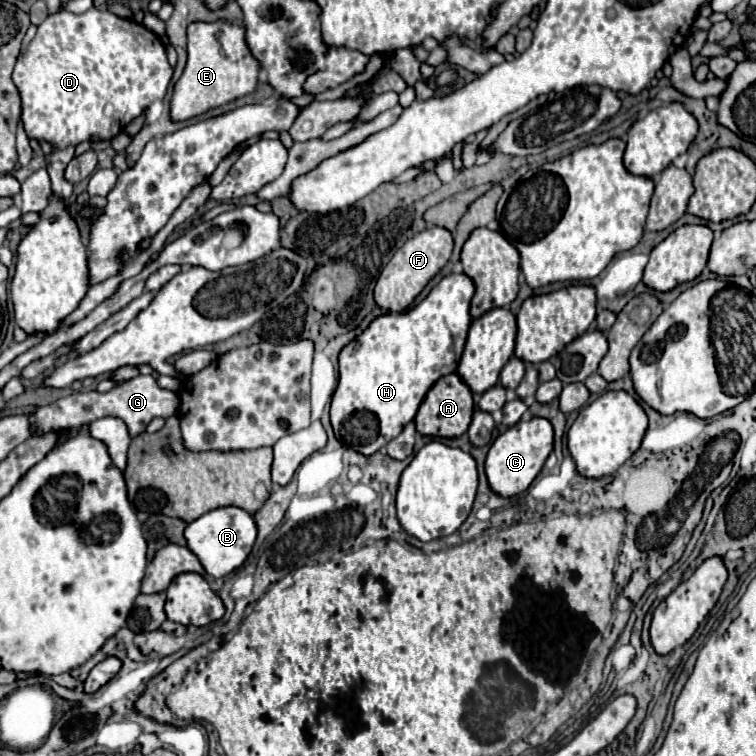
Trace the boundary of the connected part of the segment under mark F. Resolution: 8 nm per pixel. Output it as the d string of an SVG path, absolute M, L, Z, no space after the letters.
M431 226L431 228L425 228L423 232L415 234L413 238L409 238L395 252L395 256L389 260L389 264L383 268L383 272L375 284L375 290L373 290L375 304L387 312L407 310L413 304L413 300L417 298L417 294L425 288L425 284L447 264L451 252L453 252L453 236L447 228Z

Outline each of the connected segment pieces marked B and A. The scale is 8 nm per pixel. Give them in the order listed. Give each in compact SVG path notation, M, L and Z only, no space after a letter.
M233 506L211 510L211 512L203 514L201 518L197 518L195 522L187 524L187 528L185 528L187 548L199 558L199 562L207 570L209 578L211 576L223 578L223 576L231 574L233 570L237 570L249 556L249 552L255 544L255 536L257 536L257 526L253 522L253 516L247 514L245 510L233 508Z
M447 374L439 378L433 388L427 392L423 398L419 412L415 416L415 428L423 436L435 436L435 438L457 438L467 432L471 416L473 416L475 404L469 386L457 376L457 374Z

